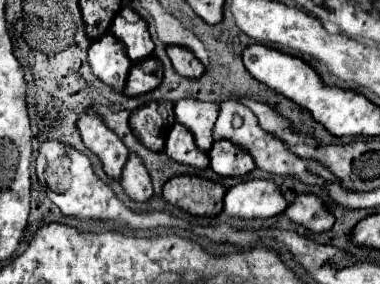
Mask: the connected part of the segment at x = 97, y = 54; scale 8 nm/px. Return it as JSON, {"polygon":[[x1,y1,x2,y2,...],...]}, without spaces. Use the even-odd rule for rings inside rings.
{"polygon":[[110,31,90,45,88,61,94,75,98,75,98,79,102,79,114,89,120,91,124,89,126,75,132,67,132,61,126,55,124,45,118,43,118,39]]}

